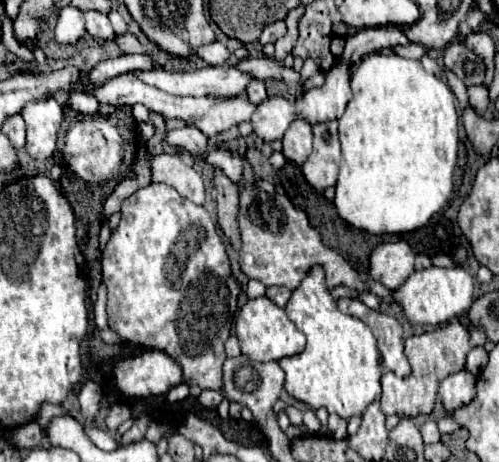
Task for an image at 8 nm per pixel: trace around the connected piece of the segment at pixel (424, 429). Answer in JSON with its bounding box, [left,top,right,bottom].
[421,420,439,444]

